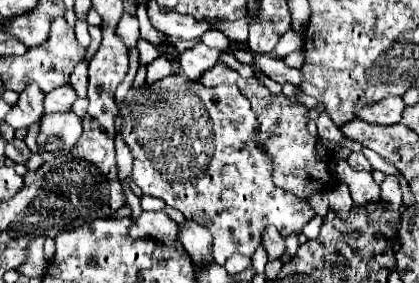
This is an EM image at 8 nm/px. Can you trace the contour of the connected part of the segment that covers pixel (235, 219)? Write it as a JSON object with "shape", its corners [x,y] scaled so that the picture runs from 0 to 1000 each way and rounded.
{"shape":[[[418,261],[360,304],[351,297],[327,318],[308,318],[289,403],[289,481],[308,509],[322,558],[313,622],[317,643],[341,671],[341,686],[365,686],[394,707],[399,728],[432,742],[446,777],[465,777],[470,792],[499,806],[513,841],[504,883],[518,933],[532,940],[537,919],[561,890],[604,905],[623,855],[623,827],[642,792],[652,792],[675,834],[695,834],[718,827],[723,799],[752,763],[737,714],[652,657],[652,580],[632,551],[632,530],[613,523],[604,473],[613,424],[594,353],[566,318],[566,304],[532,297],[518,311],[489,311],[475,290],[451,290],[451,276],[437,261]]]}

